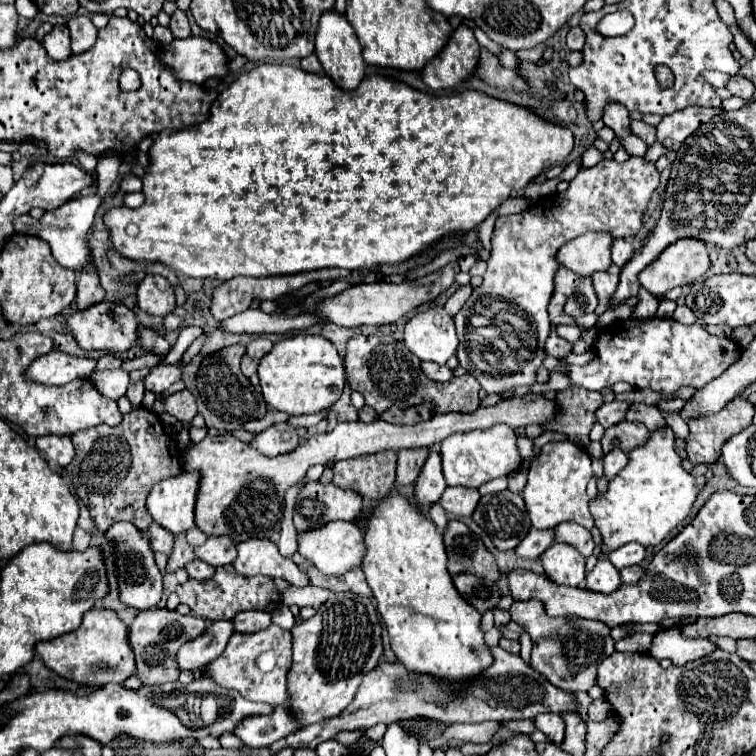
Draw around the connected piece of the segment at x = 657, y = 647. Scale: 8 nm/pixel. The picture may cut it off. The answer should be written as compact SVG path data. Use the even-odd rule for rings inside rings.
M667 629L653 637L649 653L657 659L671 659L673 665L685 665L687 661L701 659L715 649L717 647L709 639L693 639L685 637L679 629Z

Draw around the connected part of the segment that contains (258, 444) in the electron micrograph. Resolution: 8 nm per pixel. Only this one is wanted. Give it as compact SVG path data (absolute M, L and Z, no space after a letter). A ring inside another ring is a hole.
M277 423L267 427L265 431L261 431L253 443L251 443L257 451L261 451L263 455L281 455L281 453L289 453L299 445L299 437L293 425L289 423Z

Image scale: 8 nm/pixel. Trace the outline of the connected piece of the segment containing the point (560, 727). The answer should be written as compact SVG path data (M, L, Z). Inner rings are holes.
M541 713L541 715L535 717L535 727L537 727L539 731L543 731L555 745L561 745L563 733L565 733L565 723L563 723L561 715Z

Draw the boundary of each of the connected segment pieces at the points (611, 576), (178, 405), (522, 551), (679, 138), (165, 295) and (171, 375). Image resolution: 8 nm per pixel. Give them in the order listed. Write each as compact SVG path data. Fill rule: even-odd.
M599 557L593 571L589 571L585 585L587 585L587 589L597 591L597 593L611 593L621 585L621 577L609 559Z
M187 389L173 393L165 399L165 411L173 415L177 421L191 421L197 415L195 397Z
M531 529L529 535L515 547L515 553L525 559L537 559L543 555L545 549L549 549L553 541L555 541L555 529L549 529L549 531Z
M689 107L685 111L675 111L673 115L663 117L663 121L657 125L657 139L673 139L675 143L683 143L687 135L697 131L699 125L705 125L715 115L719 115L723 109L705 109L705 107Z
M147 273L137 285L137 305L149 315L165 317L175 309L173 285L161 275Z
M157 365L149 371L149 375L143 379L145 389L153 391L155 395L161 395L169 385L181 379L181 369L177 365Z

